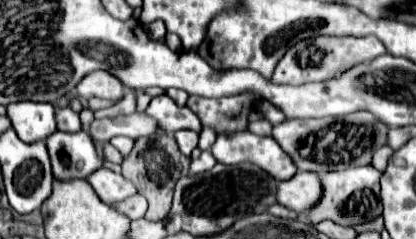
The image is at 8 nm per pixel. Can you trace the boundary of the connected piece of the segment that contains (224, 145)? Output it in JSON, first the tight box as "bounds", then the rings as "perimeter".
{"bounds":[212,130,296,180],"perimeter":[[[250,130],[220,134],[212,146],[212,154],[222,164],[256,164],[276,180],[288,180],[296,174],[292,158],[272,136],[256,136]]]}

